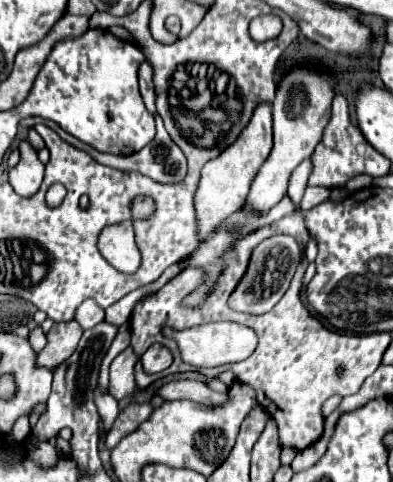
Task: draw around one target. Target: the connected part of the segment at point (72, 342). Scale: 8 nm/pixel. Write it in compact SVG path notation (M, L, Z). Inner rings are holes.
M76 320L56 322L46 334L46 346L36 354L36 364L54 370L74 354L82 334L83 329Z

